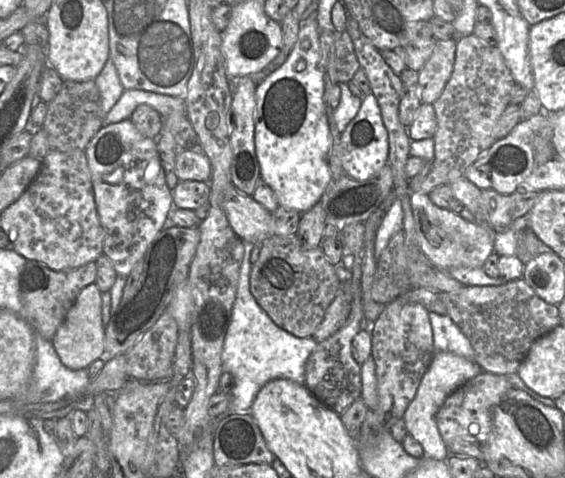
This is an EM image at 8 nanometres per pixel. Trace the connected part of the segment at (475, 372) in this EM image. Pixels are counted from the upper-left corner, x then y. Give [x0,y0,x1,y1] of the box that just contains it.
[403,352,482,460]

